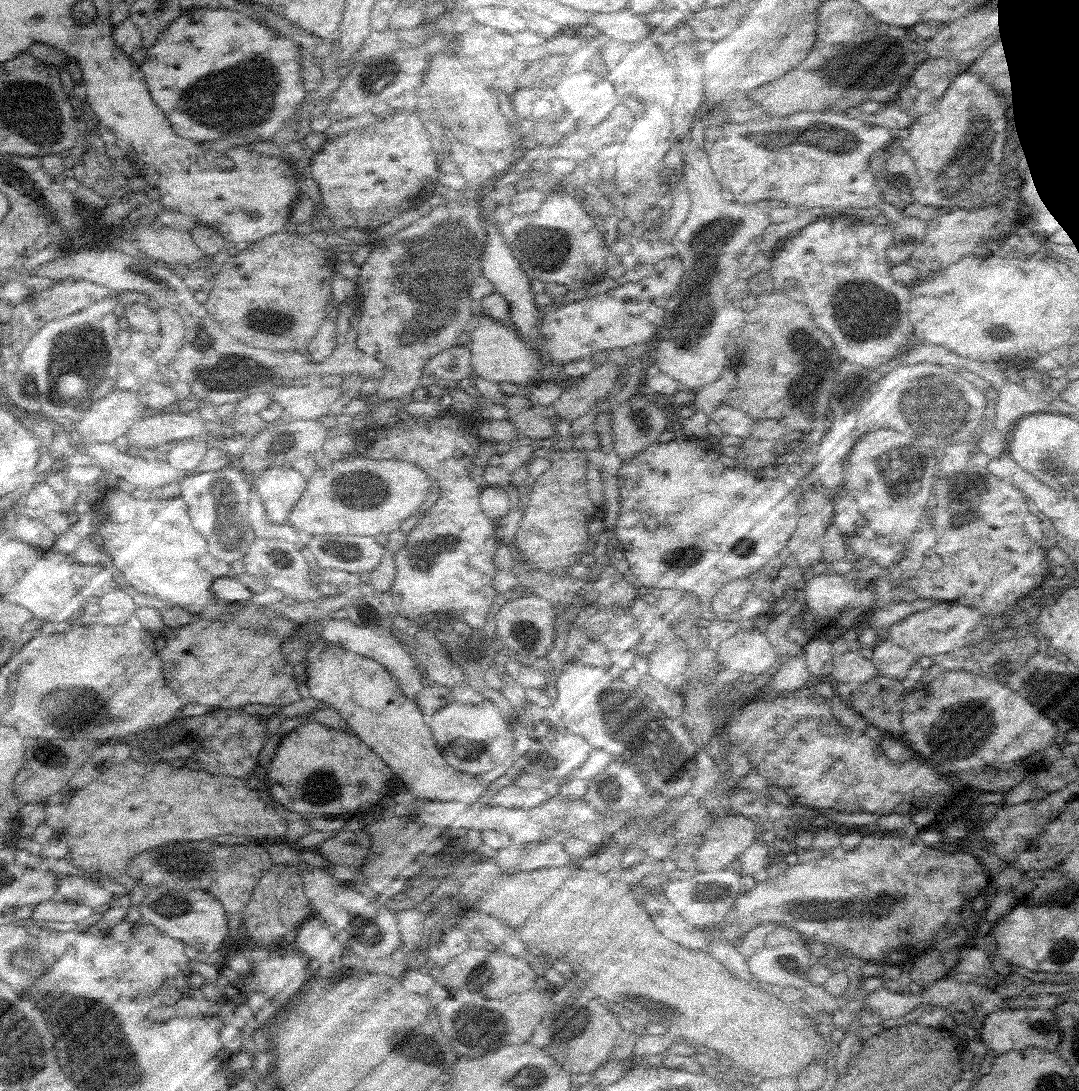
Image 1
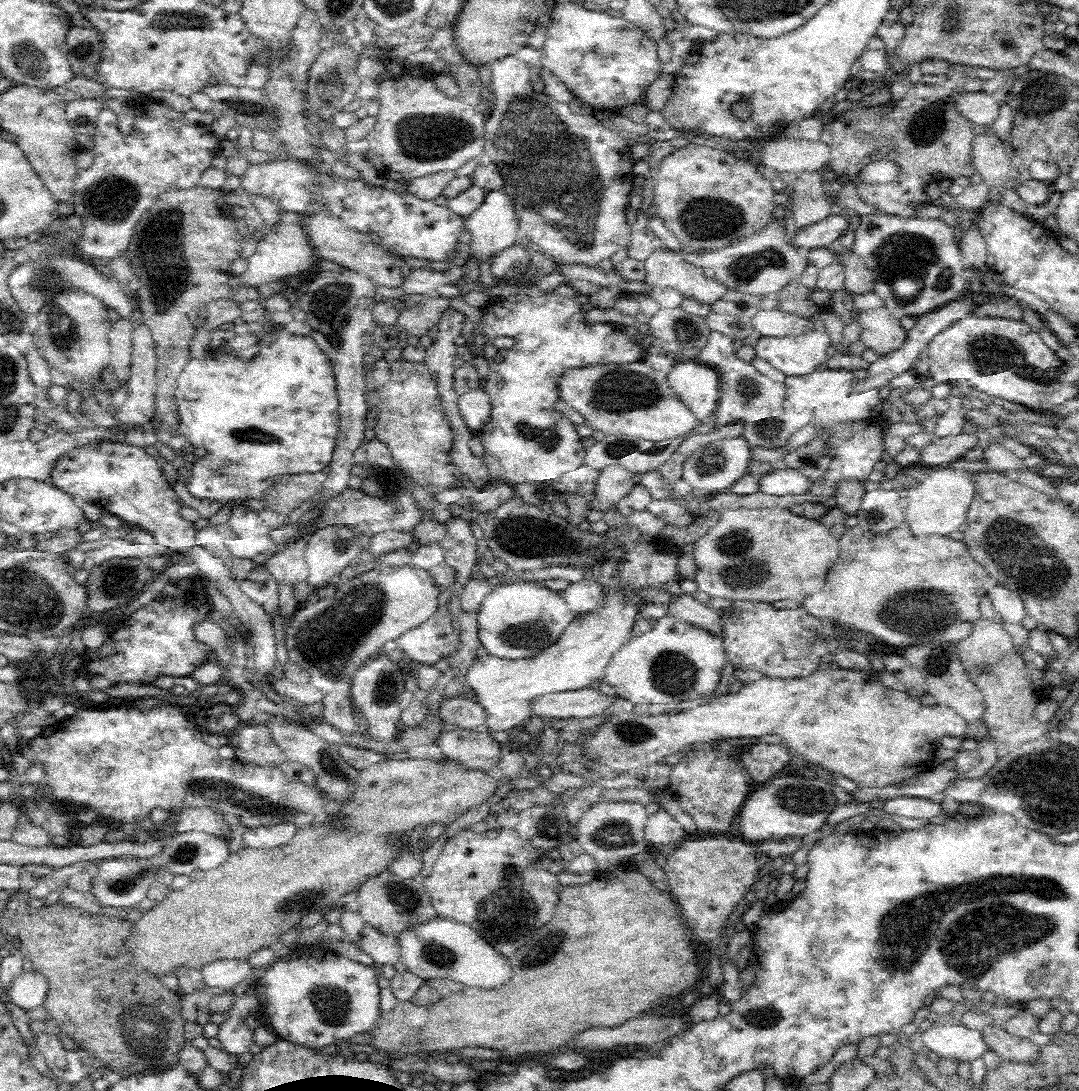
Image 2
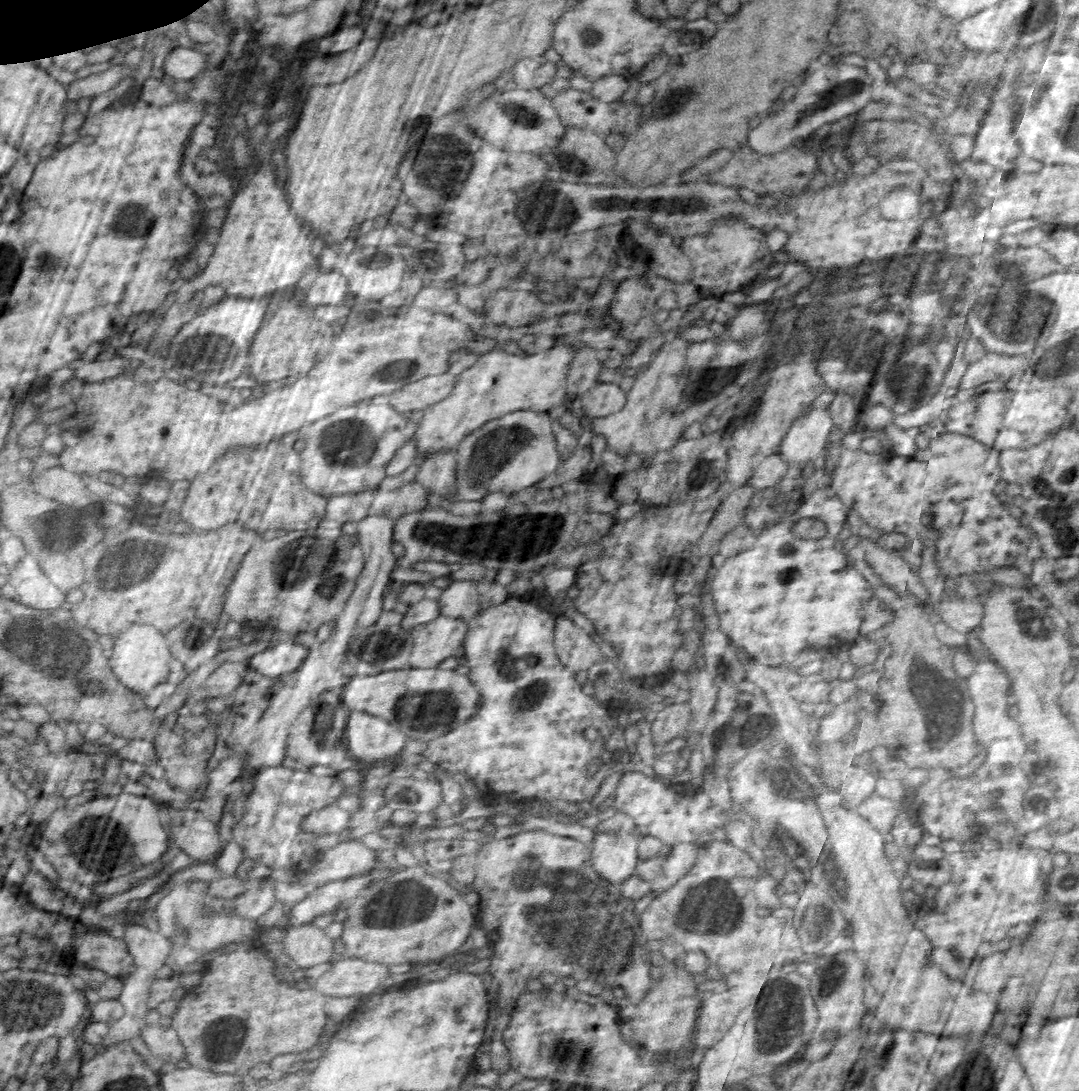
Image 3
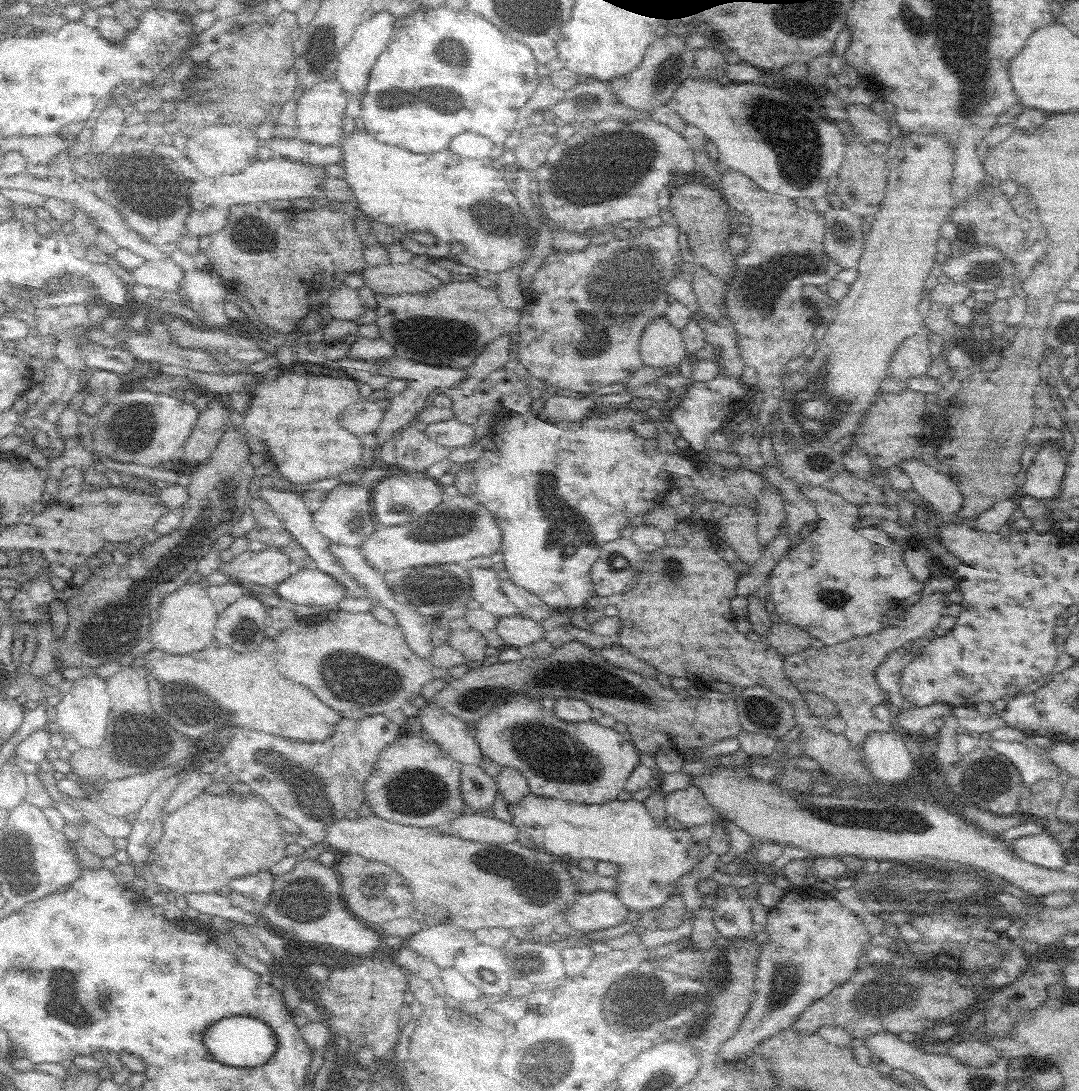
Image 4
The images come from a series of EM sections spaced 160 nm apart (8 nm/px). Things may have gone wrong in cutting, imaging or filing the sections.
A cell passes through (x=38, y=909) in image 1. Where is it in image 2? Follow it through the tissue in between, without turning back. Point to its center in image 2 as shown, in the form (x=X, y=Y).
(x=906, y=807)

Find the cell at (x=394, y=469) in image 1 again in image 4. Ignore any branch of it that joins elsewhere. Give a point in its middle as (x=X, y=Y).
(x=458, y=530)

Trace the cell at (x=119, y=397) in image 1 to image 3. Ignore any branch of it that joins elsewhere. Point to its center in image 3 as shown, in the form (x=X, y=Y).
(x=194, y=833)

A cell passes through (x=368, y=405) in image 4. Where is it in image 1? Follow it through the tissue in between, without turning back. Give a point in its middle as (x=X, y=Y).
(x=153, y=431)

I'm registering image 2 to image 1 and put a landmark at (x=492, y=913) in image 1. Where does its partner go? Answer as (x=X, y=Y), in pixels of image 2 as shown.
(x=496, y=800)

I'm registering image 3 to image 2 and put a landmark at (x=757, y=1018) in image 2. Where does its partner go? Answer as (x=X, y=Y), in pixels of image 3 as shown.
(x=179, y=130)

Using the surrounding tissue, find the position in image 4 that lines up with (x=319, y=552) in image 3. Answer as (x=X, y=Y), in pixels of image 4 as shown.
(x=378, y=690)

